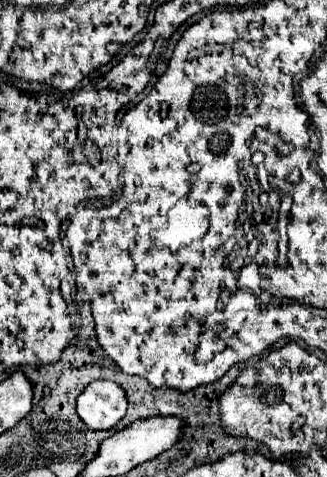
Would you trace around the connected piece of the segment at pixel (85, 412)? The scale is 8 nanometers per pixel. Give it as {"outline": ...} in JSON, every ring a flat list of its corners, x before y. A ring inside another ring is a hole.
{"outline":[[94,381,76,401,76,413,88,429,112,429,126,415,126,395,114,381]]}

